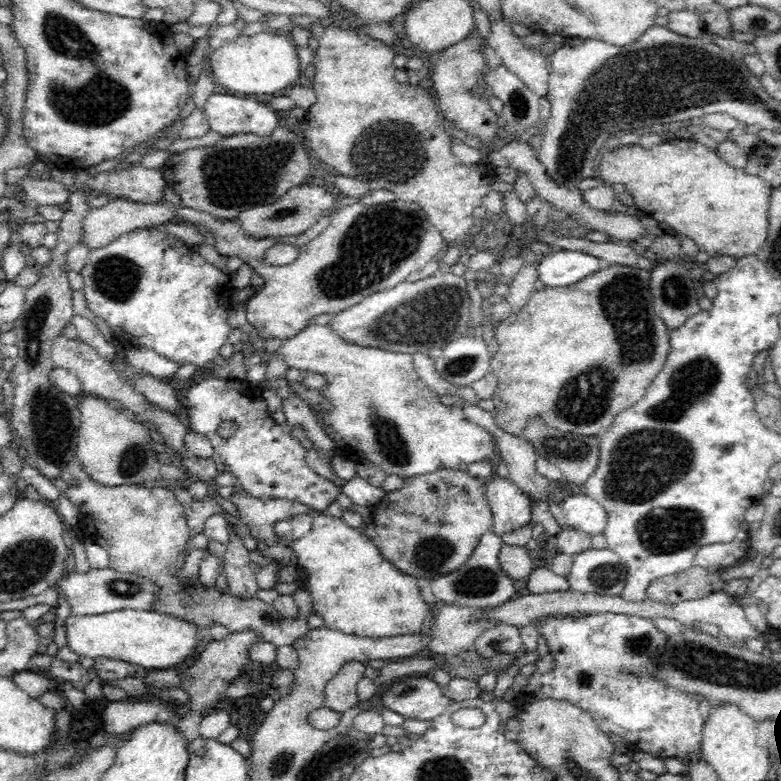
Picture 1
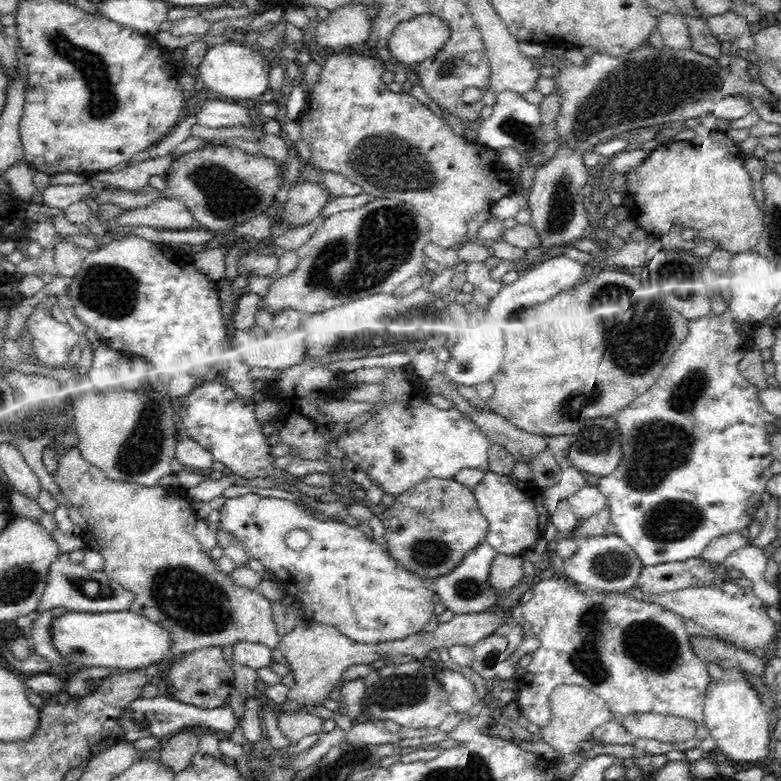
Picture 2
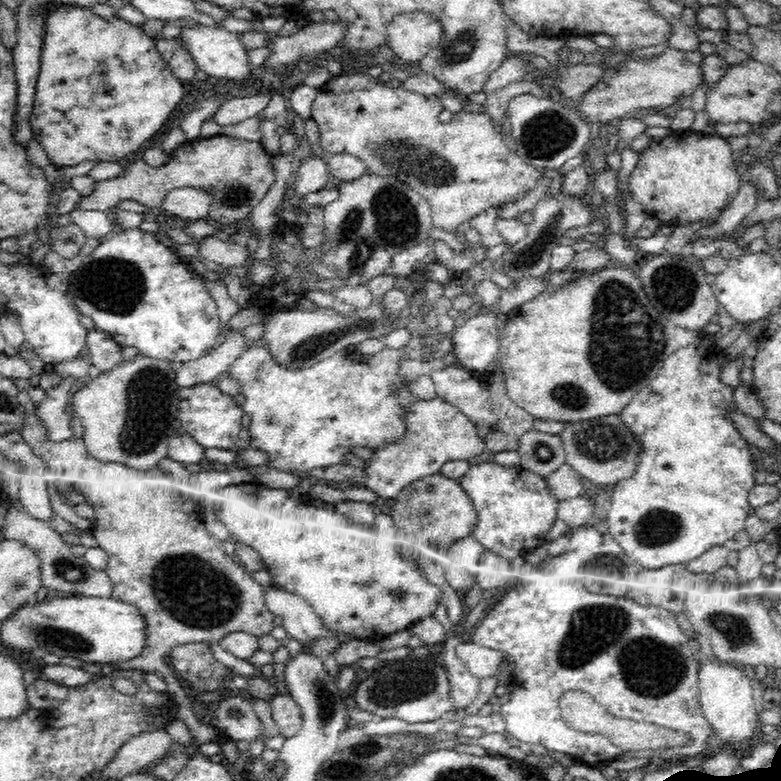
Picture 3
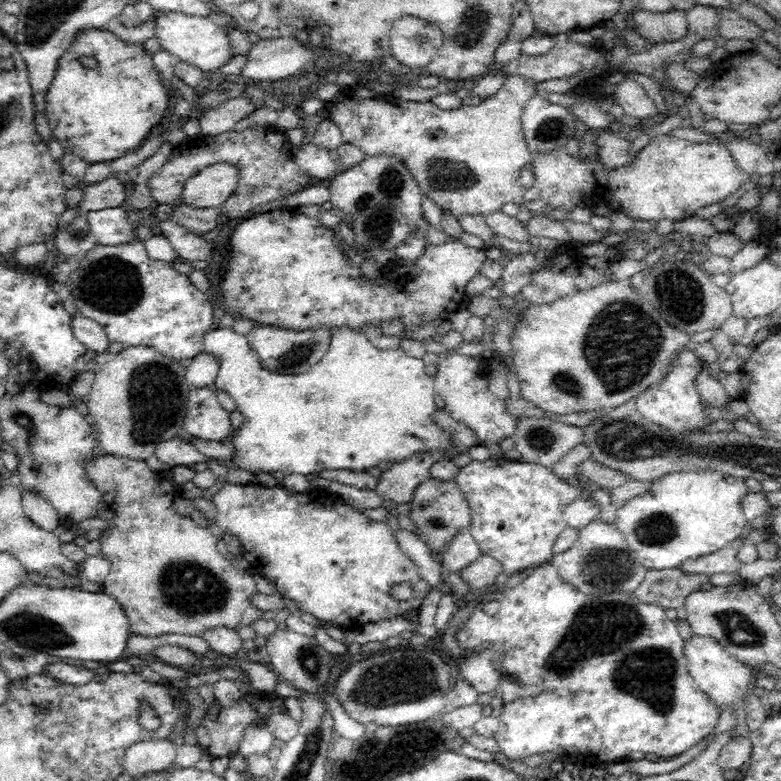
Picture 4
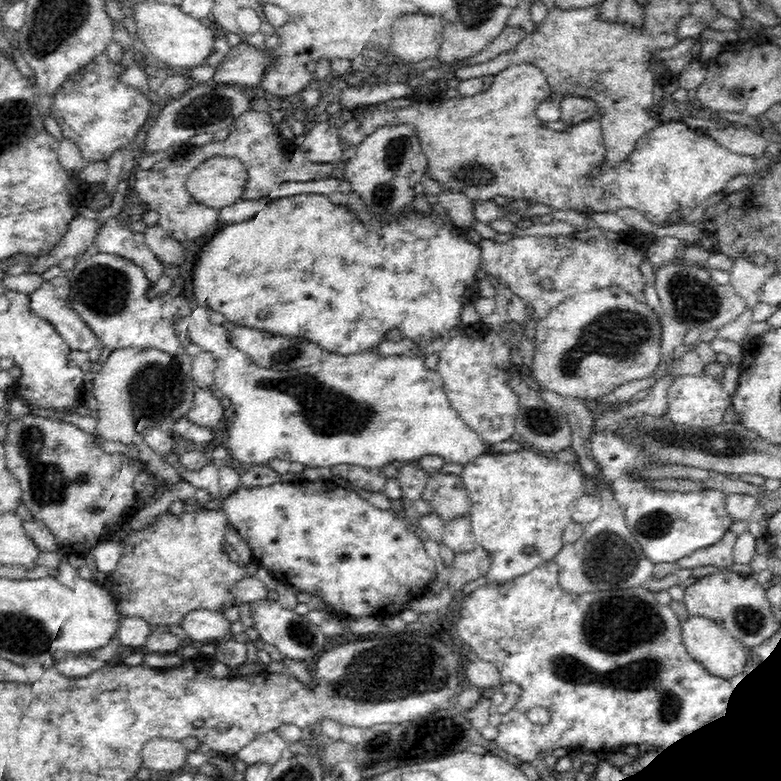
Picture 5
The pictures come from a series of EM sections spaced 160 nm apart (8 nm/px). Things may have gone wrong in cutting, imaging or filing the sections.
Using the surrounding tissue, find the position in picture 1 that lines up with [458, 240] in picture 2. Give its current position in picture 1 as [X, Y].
[464, 232]

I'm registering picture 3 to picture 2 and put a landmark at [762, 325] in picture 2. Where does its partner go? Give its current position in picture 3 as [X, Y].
[752, 332]

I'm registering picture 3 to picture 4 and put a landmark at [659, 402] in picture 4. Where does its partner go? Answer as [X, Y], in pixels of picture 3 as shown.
[655, 401]

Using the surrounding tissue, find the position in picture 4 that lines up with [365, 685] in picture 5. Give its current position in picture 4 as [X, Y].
[362, 691]

